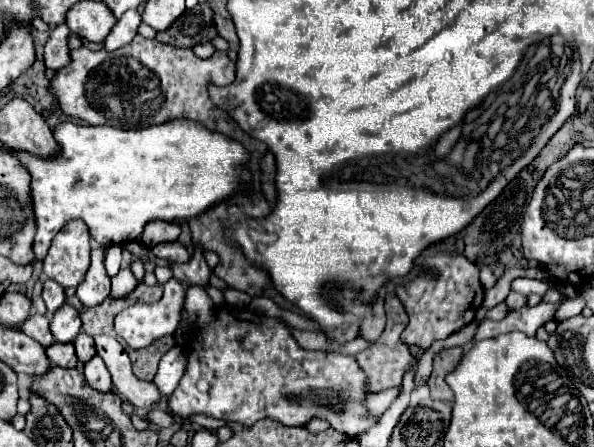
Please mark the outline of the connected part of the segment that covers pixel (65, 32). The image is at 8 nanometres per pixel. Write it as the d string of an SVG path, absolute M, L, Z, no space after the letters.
M58 24L56 28L52 28L50 38L46 42L46 52L44 52L44 60L46 60L46 68L58 70L64 68L66 64L70 64L70 48L68 48L68 38L70 38L70 28L66 28L66 24Z

